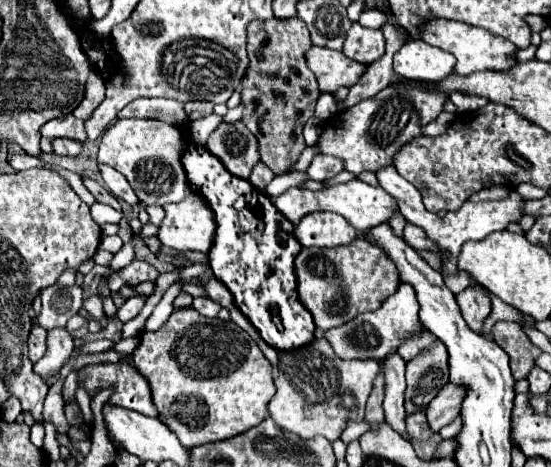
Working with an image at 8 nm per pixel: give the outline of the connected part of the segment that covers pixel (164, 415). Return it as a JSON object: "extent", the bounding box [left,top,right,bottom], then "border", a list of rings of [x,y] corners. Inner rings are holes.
{"extent":[132,309,274,449],"border":[[[178,309],[158,331],[144,331],[132,355],[134,367],[148,379],[160,421],[168,425],[186,449],[224,441],[240,435],[268,417],[268,401],[274,397],[272,365],[258,349],[256,341],[232,321],[206,319],[196,309]]]}

